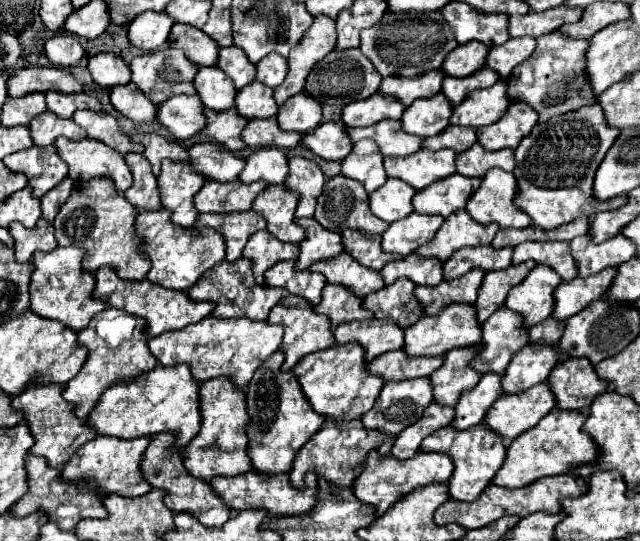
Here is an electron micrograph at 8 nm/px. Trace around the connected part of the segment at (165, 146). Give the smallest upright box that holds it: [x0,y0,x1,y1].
[132,133,190,175]

